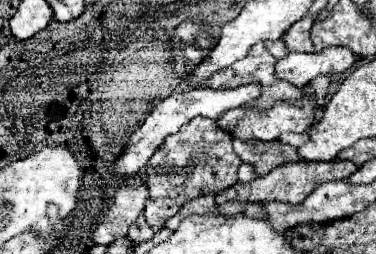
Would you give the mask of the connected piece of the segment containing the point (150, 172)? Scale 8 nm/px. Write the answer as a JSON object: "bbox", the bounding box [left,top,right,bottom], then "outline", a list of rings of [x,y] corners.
{"bbox":[142,118,240,230],"outline":[[[192,118],[188,124],[184,124],[176,134],[168,136],[160,148],[148,158],[146,174],[142,174],[142,180],[148,186],[148,200],[144,208],[146,222],[152,230],[160,230],[164,222],[174,216],[188,200],[220,192],[228,186],[234,186],[238,182],[236,172],[240,166],[240,156],[236,156],[232,148],[232,136],[228,132],[222,132],[214,120],[208,118]]]}

